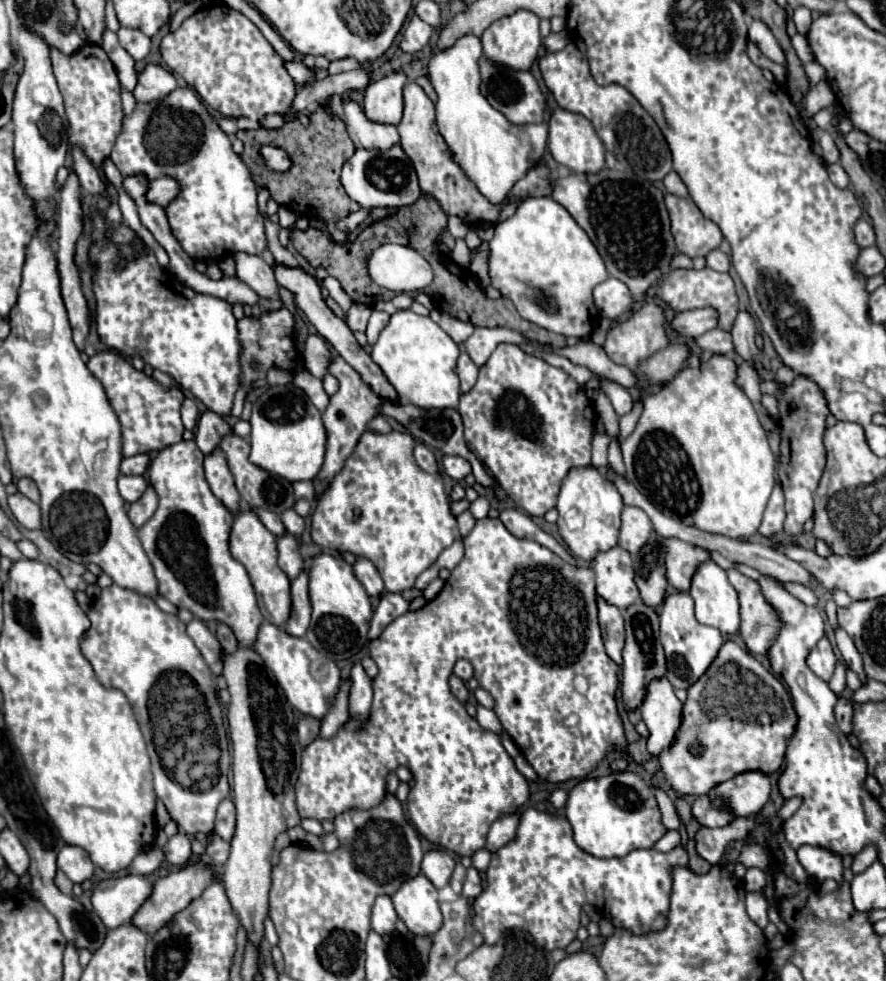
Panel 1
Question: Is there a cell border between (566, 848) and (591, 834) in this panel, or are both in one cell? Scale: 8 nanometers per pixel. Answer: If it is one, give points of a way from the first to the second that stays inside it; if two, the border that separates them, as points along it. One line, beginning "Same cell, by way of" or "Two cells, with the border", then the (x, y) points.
Two cells, with the border (563, 814), (566, 815), (567, 820), (571, 823), (575, 842), (587, 854), (597, 858), (622, 858), (625, 856)

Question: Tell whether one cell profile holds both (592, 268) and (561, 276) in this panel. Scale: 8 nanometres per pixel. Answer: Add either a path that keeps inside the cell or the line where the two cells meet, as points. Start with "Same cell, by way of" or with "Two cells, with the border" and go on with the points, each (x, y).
Same cell, by way of (563, 265)

